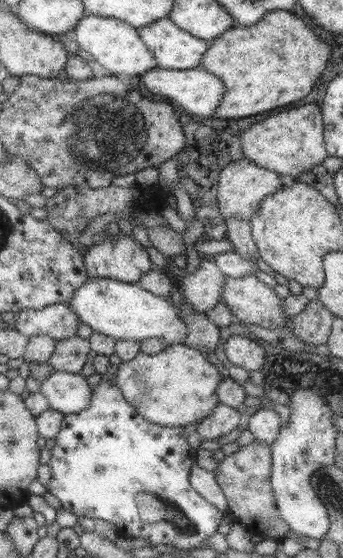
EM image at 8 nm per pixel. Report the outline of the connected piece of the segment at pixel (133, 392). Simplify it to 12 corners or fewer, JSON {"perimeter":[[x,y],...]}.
{"perimeter":[[183,342],[141,351],[116,385],[147,422],[199,424],[223,378]]}

